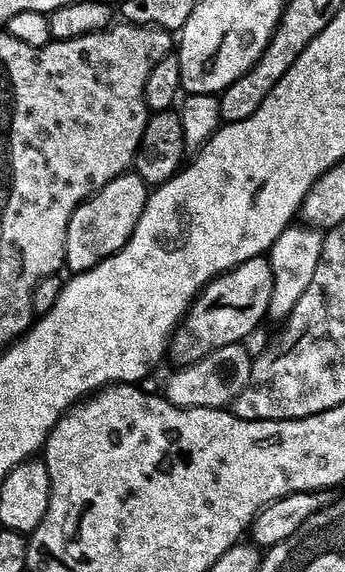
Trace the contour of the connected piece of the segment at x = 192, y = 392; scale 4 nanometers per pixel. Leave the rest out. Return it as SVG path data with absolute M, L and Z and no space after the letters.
M247 342L229 345L197 364L177 370L164 390L167 400L182 409L205 411L229 408L252 383L254 353L249 347Z

